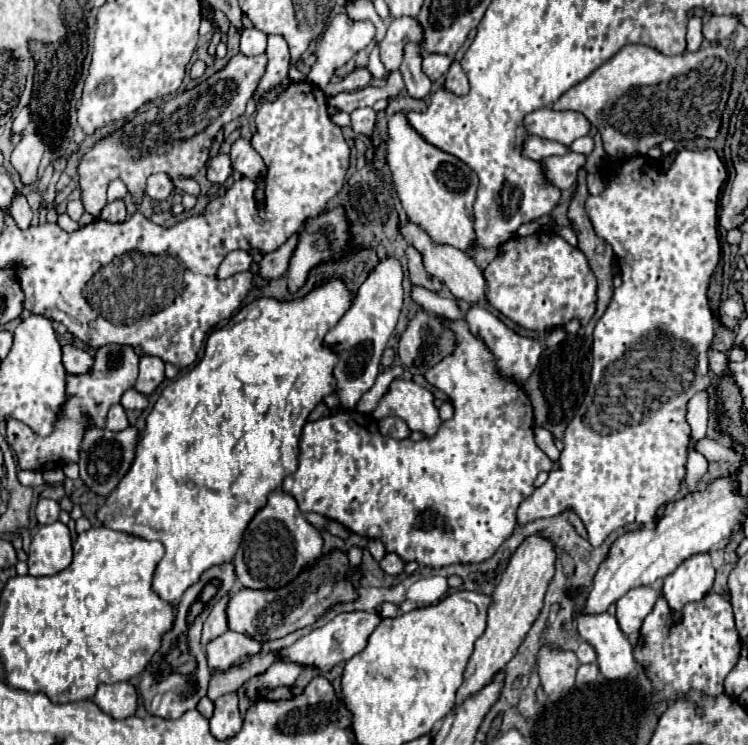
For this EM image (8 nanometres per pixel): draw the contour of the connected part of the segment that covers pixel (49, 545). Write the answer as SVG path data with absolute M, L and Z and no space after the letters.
M64 523L44 525L32 537L28 551L28 573L34 577L56 575L72 563L72 539Z

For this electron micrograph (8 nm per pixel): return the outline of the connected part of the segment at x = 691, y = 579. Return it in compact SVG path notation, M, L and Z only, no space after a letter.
M692 555L672 575L664 577L662 595L672 611L680 611L690 601L700 601L714 583L714 567L708 555Z

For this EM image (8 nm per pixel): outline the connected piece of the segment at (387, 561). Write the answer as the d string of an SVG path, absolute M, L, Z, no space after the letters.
M394 553L384 555L384 559L380 561L380 567L382 567L382 571L386 571L386 573L392 575L392 577L404 573L404 563L402 563L402 559L400 559L398 555L394 555Z

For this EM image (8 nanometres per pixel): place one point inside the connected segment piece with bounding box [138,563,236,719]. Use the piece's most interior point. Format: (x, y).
(176, 678)

